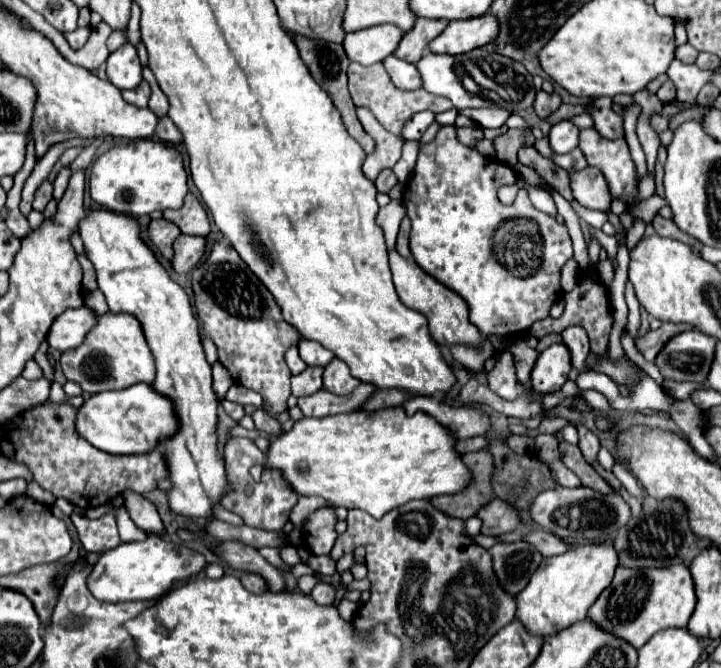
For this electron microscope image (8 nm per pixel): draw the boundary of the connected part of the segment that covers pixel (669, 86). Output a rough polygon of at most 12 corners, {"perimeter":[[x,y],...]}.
{"perimeter":[[667,80],[656,93],[663,104],[676,99],[676,87]]}

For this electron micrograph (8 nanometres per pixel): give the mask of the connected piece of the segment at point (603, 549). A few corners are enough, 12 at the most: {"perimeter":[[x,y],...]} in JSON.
{"perimeter":[[578,545],[544,557],[516,617],[546,637],[586,619],[616,551]]}

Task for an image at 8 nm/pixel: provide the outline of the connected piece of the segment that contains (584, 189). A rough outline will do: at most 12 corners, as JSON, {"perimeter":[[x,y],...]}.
{"perimeter":[[596,167],[574,171],[572,193],[588,209],[608,211],[612,195]]}

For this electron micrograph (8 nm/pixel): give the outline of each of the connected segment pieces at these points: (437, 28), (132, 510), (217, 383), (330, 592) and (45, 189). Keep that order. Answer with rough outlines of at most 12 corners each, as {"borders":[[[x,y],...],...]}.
{"borders":[[[418,19],[398,43],[394,55],[418,63],[426,45],[448,23]],[[124,491],[124,507],[146,535],[166,533],[154,503]],[[219,361],[212,365],[212,389],[218,399],[234,380]],[[318,583],[312,599],[320,605],[332,605],[336,591],[330,583]],[[42,181],[34,195],[32,209],[44,213],[52,199],[52,183]]]}

